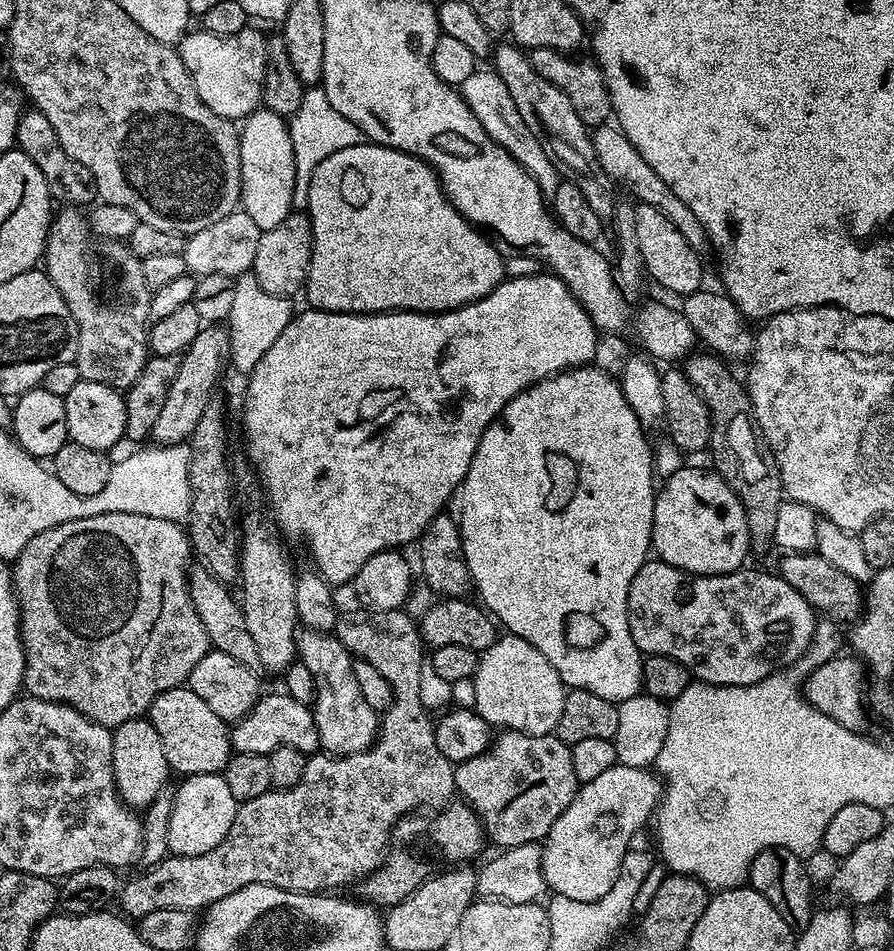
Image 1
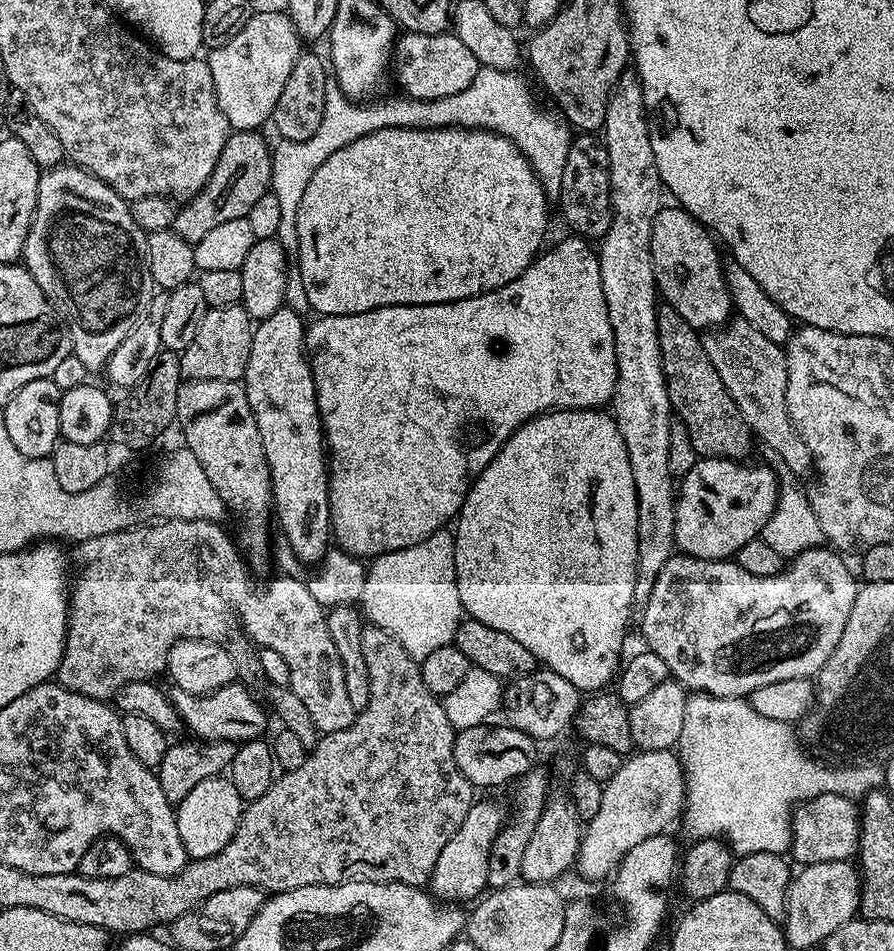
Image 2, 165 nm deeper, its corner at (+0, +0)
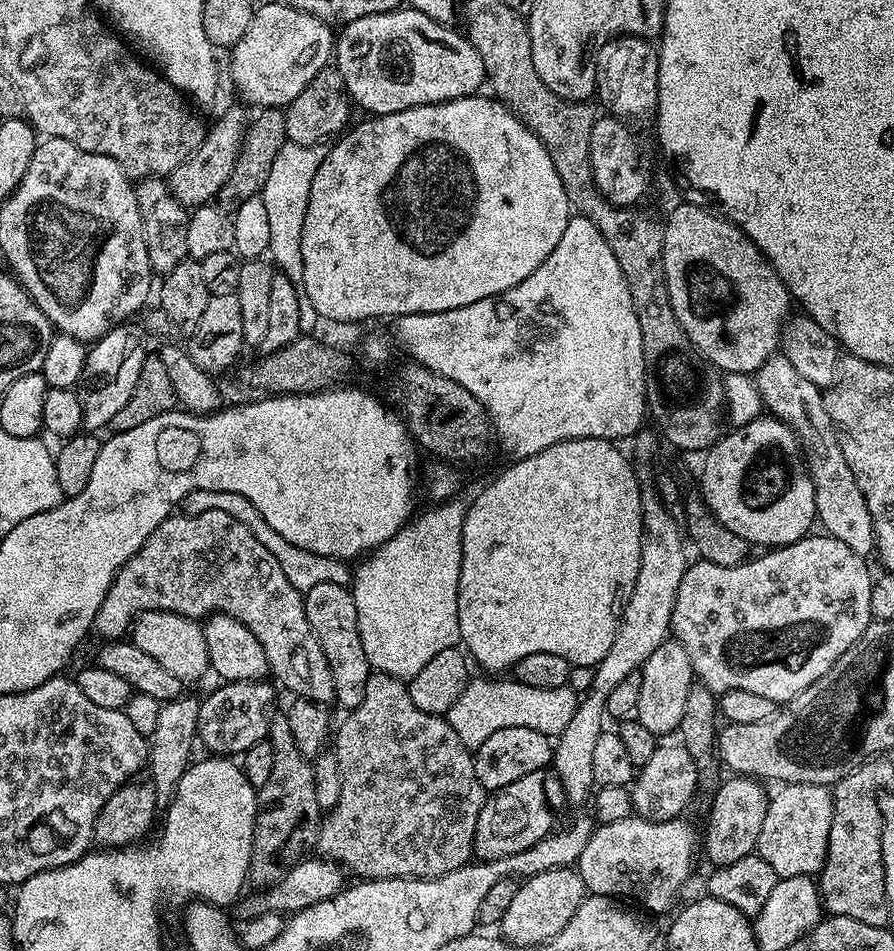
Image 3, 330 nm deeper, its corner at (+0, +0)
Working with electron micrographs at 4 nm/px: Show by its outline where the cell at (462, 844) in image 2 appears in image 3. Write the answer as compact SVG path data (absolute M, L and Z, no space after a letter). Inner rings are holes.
M539 768L534 774L526 774L526 778L518 778L518 782L510 782L510 786L495 789L485 799L482 810L478 814L478 826L474 834L472 851L480 862L510 858L510 854L518 854L522 850L532 848L553 831L556 811L565 807L566 797L555 771Z

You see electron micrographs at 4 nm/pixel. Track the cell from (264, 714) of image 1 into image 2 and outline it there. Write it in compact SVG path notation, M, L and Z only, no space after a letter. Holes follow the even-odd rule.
M239 682L227 684L208 695L191 695L176 685L171 685L169 689L169 700L180 716L181 723L197 739L241 744L265 735L266 714L252 698L253 693Z

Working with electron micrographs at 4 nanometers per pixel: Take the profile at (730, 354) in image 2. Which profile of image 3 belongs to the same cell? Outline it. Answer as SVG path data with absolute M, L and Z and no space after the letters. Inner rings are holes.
M783 354L769 357L754 373L754 379L763 407L783 424L791 424L793 432L800 439L800 447L808 461L808 473L814 482L814 502L819 527L824 527L821 529L838 542L846 542L846 546L850 546L854 554L865 558L871 557L870 554L873 555L876 552L876 535L872 526L872 515L866 506L866 498L854 478L854 470L850 470L850 462L846 462L846 454L842 454L840 434L836 423L830 418L830 414L826 414L824 392L818 386L814 386L814 382L802 378L802 374L798 374L798 370L790 366L790 362Z

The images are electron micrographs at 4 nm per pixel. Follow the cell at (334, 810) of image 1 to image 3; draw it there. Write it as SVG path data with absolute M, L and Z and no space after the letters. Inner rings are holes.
M373 671L366 682L366 694L358 707L351 709L348 716L334 732L334 751L342 770L342 794L338 794L338 802L333 808L327 809L320 822L320 839L318 852L321 857L335 860L341 868L352 872L356 878L364 880L398 880L411 878L414 880L432 880L442 874L450 874L450 870L458 870L463 864L473 859L474 834L478 826L478 814L486 799L486 789L478 782L476 761L473 753L466 747L458 734L454 732L444 716L426 714L426 710L418 710L410 699L408 686L397 676L387 676L384 672Z

